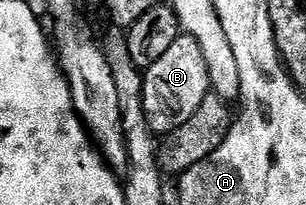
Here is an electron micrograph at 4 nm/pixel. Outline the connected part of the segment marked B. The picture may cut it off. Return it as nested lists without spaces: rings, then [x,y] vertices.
[[[181,33],[172,42],[171,47],[156,60],[150,69],[143,71],[144,79],[144,112],[147,115],[148,127],[156,136],[167,136],[177,126],[186,124],[198,108],[202,108],[202,100],[210,97],[209,72],[205,57],[198,48],[197,41],[189,34]]]

